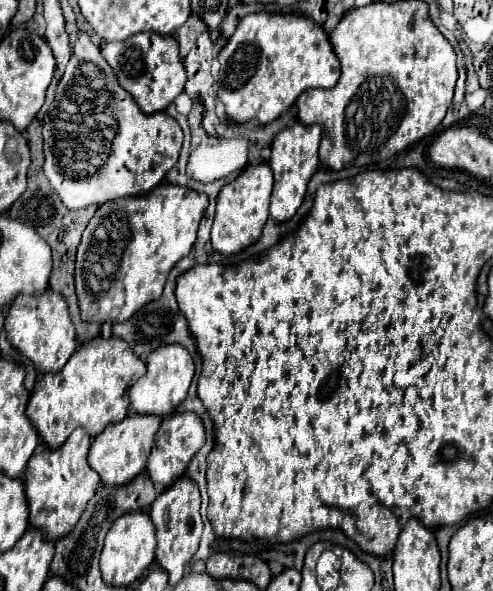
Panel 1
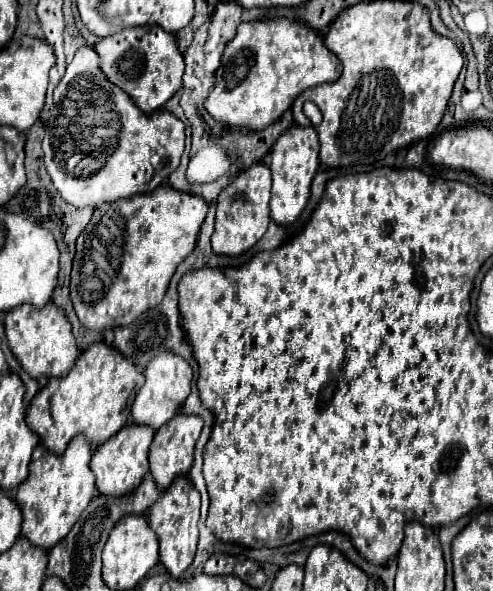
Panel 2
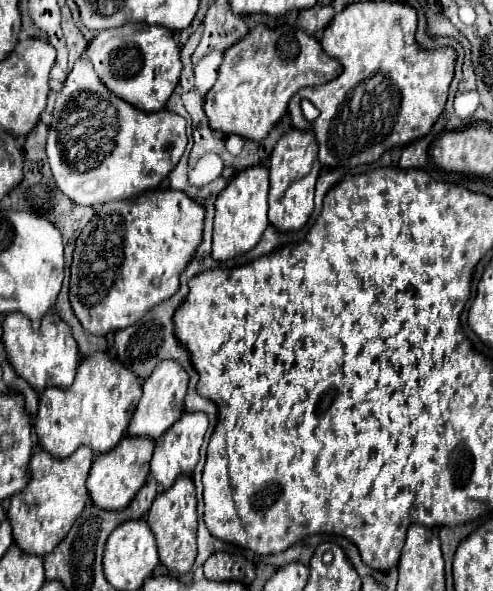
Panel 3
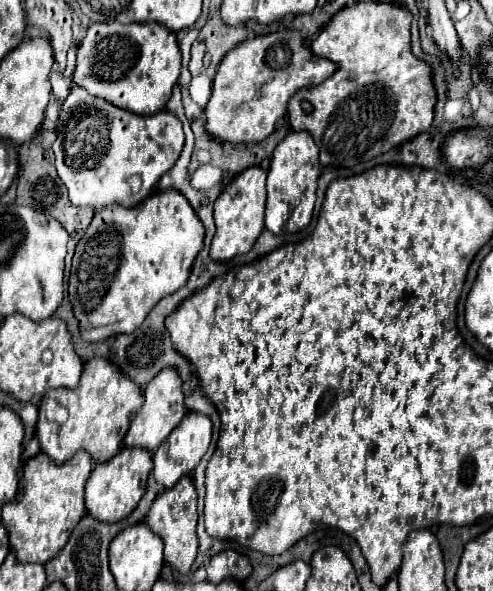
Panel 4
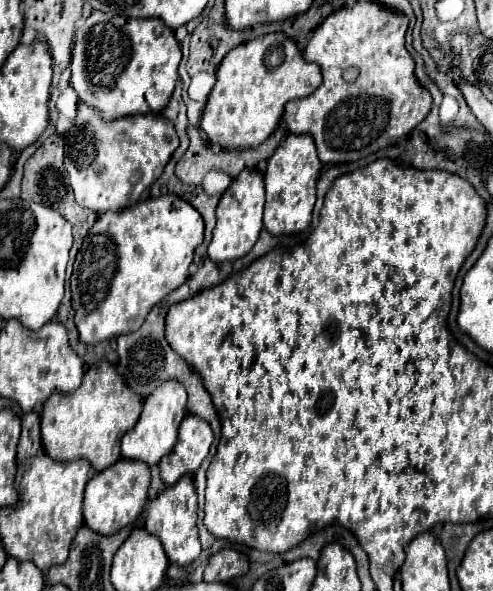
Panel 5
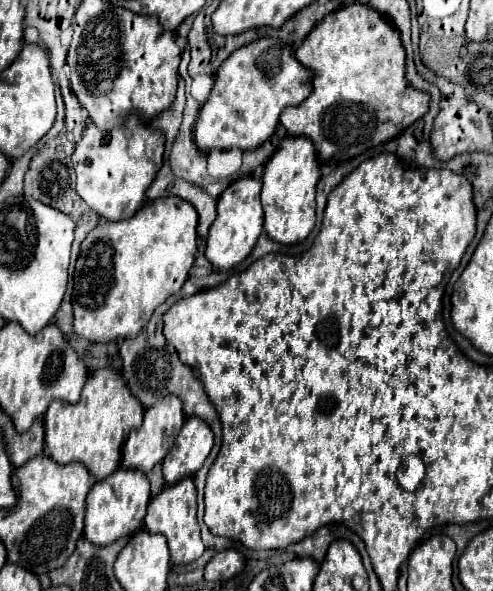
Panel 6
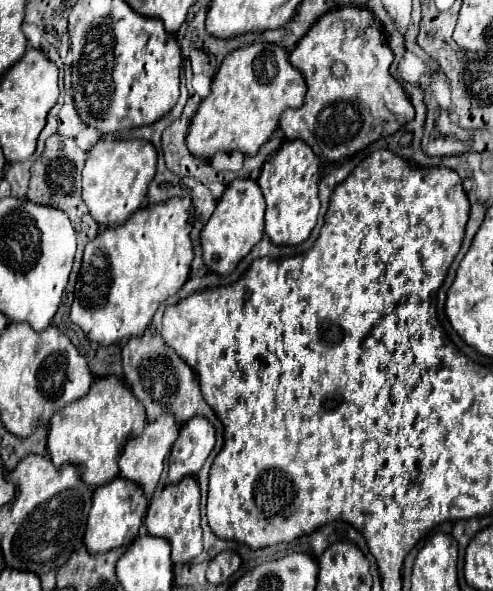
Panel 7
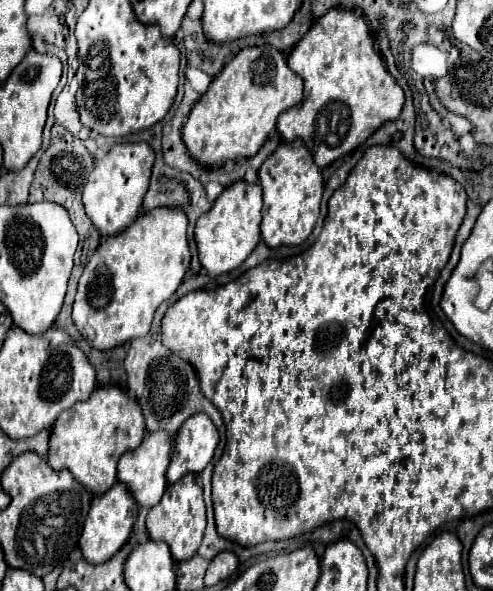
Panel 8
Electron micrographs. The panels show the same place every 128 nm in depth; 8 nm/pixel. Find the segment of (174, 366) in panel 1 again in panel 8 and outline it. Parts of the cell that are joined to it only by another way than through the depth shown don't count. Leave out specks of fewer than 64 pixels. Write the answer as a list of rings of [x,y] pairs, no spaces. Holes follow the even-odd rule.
[[[164,430],[154,432],[154,434],[146,434],[144,442],[136,450],[126,452],[120,458],[120,462],[118,462],[118,480],[128,486],[130,494],[134,496],[138,506],[152,508],[160,502],[160,498],[164,496],[164,490],[168,488],[168,482],[166,482],[168,462],[170,462],[170,436]]]

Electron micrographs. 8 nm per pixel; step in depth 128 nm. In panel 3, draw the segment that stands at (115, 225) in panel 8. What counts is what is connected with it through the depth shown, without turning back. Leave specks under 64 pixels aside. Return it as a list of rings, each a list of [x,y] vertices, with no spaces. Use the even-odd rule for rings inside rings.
[[[78,58],[70,76],[64,82],[64,88],[58,92],[54,122],[48,132],[46,154],[50,160],[50,168],[56,180],[56,186],[80,206],[96,206],[112,200],[128,200],[136,198],[136,194],[144,194],[144,190],[158,188],[170,170],[178,164],[180,156],[186,148],[186,120],[168,110],[146,114],[136,110],[128,102],[116,98],[96,76],[88,58]]]

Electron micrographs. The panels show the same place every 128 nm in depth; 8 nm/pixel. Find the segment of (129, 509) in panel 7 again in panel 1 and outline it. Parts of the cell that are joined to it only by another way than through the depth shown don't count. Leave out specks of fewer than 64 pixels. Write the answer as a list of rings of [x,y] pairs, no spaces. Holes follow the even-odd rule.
[[[128,414],[122,422],[110,424],[108,430],[104,430],[102,434],[96,436],[96,440],[90,448],[90,454],[88,454],[88,462],[98,472],[104,486],[124,486],[124,484],[132,482],[132,478],[136,478],[136,474],[146,470],[146,458],[150,454],[154,434],[156,434],[160,422],[162,422],[162,418],[158,418],[158,416]]]

